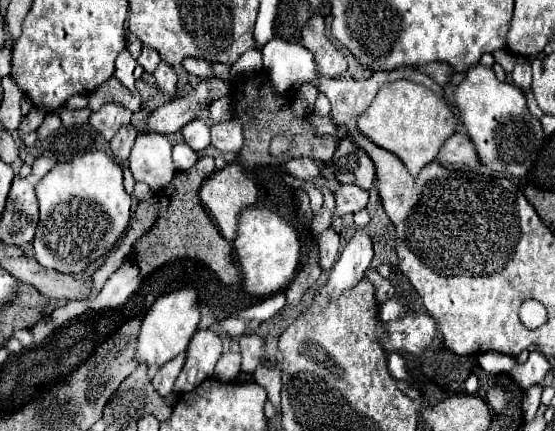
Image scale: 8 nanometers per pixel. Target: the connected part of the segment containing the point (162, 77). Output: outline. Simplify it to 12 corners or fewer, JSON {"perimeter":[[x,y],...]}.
{"perimeter":[[160,61],[154,75],[162,93],[176,91],[176,73],[166,61]]}

